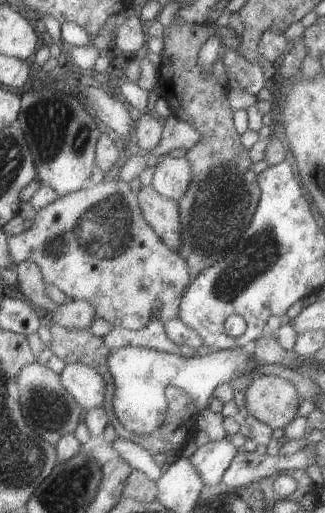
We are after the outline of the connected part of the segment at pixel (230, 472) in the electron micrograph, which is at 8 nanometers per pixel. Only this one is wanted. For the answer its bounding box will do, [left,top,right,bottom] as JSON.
[220,449,309,487]

